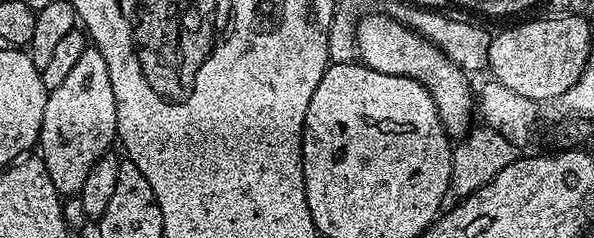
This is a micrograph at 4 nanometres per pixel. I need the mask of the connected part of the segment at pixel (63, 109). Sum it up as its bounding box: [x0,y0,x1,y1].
[38,46,116,197]

